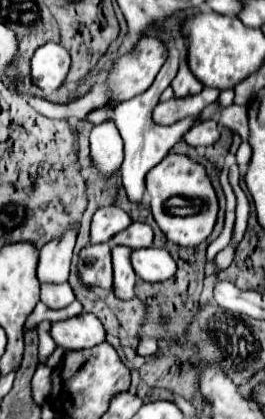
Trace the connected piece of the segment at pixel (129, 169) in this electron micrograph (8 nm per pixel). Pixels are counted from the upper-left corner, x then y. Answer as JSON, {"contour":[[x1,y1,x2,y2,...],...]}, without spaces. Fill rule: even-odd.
{"contour":[[161,31,161,33,159,33,159,39,161,39,163,45,167,47,167,53,169,53,169,55,167,55,167,61,165,61,165,65,161,67,159,75,155,77,151,89,147,89,143,95,139,95,139,97,135,97,135,99,131,99,131,101,127,101,127,103,117,105,115,109,109,109,109,111,107,111,107,109,95,109,93,113,89,115,89,121,91,121,91,123,113,121,113,123,117,125,123,141,125,141,125,161,123,161,123,165,121,165,121,177,123,177,123,189,125,189,127,199,129,199,131,203,141,203,141,201,143,201,143,197,145,197,145,175,147,175,147,171,149,171,151,167,155,167,155,165,159,163,159,159,163,159,163,157,171,151,171,147,183,137,183,133,189,131,189,127,195,125,195,123,201,119,201,115,193,115,191,119,183,119,183,121,173,123,173,125,169,125,169,127,161,127,161,125,157,125,157,123,151,123,151,121,153,121,153,119,151,119,151,113,153,113,153,109,157,103,159,103,161,94,165,91,167,79,173,79,173,77,177,75,179,63,181,63,181,55,179,55,179,51,177,51,177,47,175,47,173,35,167,33,167,31]]}

